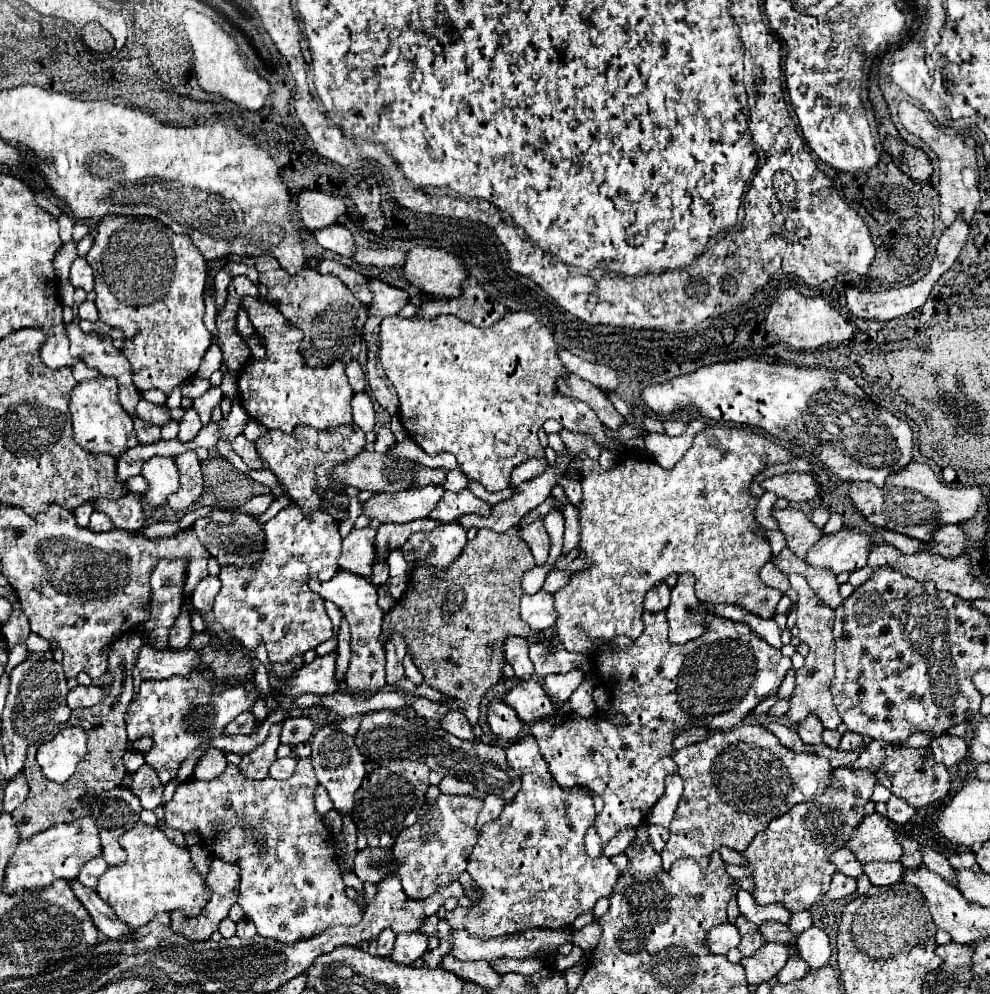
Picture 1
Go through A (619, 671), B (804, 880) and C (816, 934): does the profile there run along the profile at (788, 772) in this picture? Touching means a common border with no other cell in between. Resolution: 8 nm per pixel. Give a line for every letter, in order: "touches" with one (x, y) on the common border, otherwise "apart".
A: touches (725, 730)
B: touches (791, 808)
C: apart

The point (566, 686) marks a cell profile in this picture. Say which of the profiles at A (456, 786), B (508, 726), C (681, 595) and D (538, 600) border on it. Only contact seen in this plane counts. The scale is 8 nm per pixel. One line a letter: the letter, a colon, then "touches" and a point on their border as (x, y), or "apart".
A: apart
B: apart
C: apart
D: apart

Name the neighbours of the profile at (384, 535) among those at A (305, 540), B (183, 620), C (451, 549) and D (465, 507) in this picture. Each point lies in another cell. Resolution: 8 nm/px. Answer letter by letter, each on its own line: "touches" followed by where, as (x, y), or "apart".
A: apart
B: apart
C: touches (417, 532)
D: touches (434, 519)

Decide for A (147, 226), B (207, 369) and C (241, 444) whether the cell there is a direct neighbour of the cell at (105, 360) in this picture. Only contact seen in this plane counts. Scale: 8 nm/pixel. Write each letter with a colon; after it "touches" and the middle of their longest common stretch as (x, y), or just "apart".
A: touches (131, 371)
B: apart
C: apart

